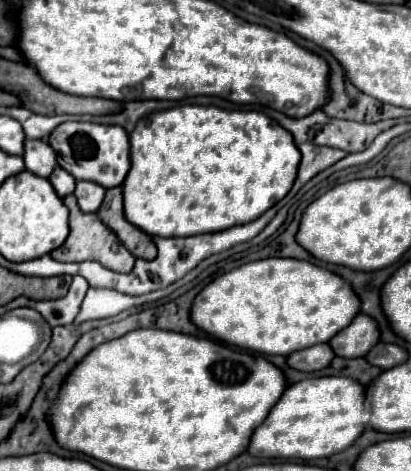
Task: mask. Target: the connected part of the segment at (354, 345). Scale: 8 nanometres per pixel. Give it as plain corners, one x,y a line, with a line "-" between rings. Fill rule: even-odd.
360,313
348,329
342,329
330,339
330,347
340,357
364,357
376,343
380,343
378,323
364,313

